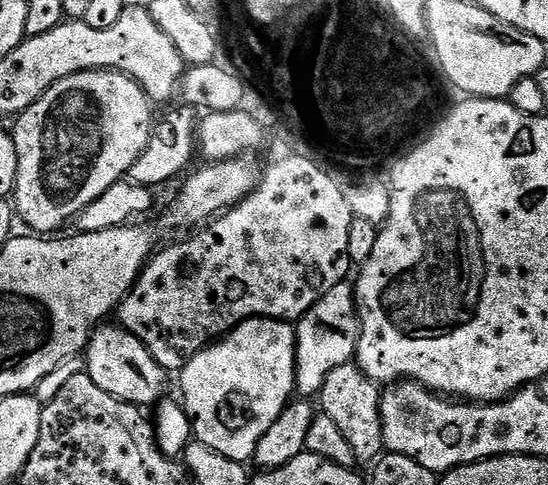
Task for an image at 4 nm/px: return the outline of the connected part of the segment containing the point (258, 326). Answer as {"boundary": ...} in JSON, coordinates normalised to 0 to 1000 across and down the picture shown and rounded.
{"boundary":[[[462,654],[354,732],[325,777],[356,907],[412,946],[458,953],[478,897],[540,810],[540,680],[522,662]]]}

